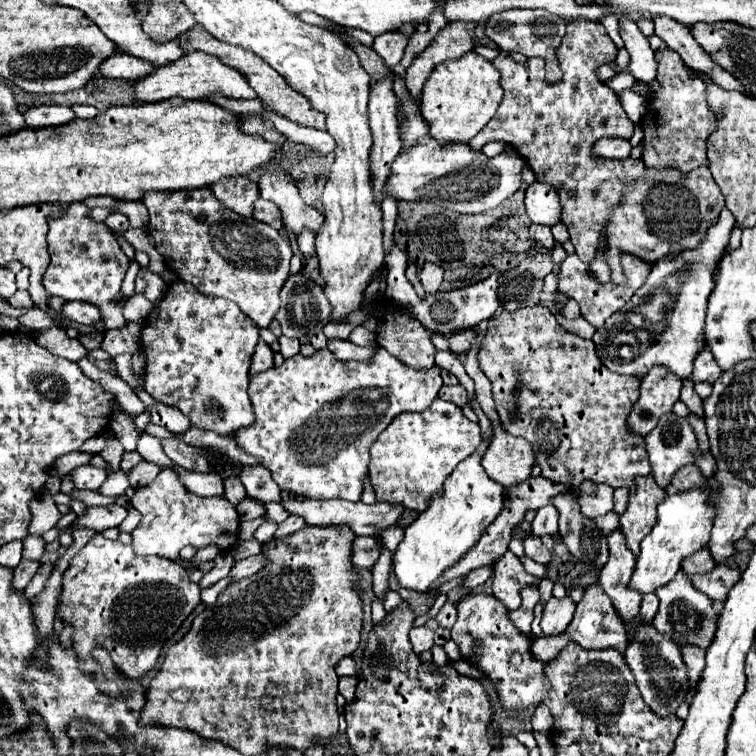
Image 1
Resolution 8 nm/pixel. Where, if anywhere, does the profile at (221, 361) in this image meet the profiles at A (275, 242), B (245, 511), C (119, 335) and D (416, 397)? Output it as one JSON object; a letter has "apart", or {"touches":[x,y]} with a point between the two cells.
{"A":{"touches":[222,297]},"B":"apart","C":{"touches":[140,337]},"D":{"touches":[251,407]}}

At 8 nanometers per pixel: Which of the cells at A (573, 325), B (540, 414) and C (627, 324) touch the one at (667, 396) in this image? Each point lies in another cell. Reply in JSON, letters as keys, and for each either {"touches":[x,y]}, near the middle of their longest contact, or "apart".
{"A":"apart","B":{"touches":[631,410]},"C":{"touches":[665,367]}}

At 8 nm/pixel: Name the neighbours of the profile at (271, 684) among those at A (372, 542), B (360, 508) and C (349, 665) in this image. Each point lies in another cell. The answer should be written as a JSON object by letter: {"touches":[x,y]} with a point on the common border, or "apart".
{"A":{"touches":[352,554]},"B":{"touches":[335,524]},"C":{"touches":[337,663]}}

